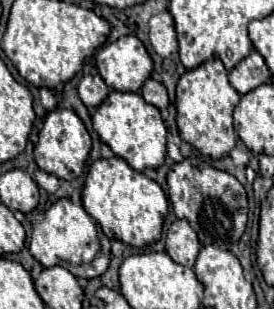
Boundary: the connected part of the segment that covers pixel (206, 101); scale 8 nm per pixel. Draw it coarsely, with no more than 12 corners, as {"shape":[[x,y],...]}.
{"shape":[[220,60],[176,86],[180,138],[208,158],[236,144],[240,94]]}

